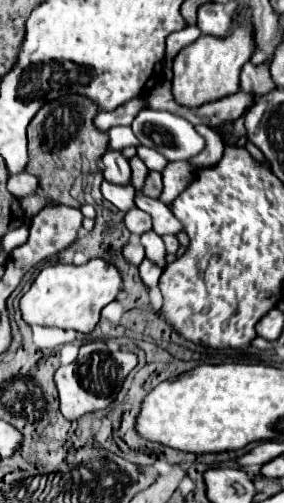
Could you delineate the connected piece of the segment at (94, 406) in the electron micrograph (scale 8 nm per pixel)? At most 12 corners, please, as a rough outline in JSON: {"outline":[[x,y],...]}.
{"outline":[[88,341],[56,371],[74,421],[110,407],[138,355]]}

